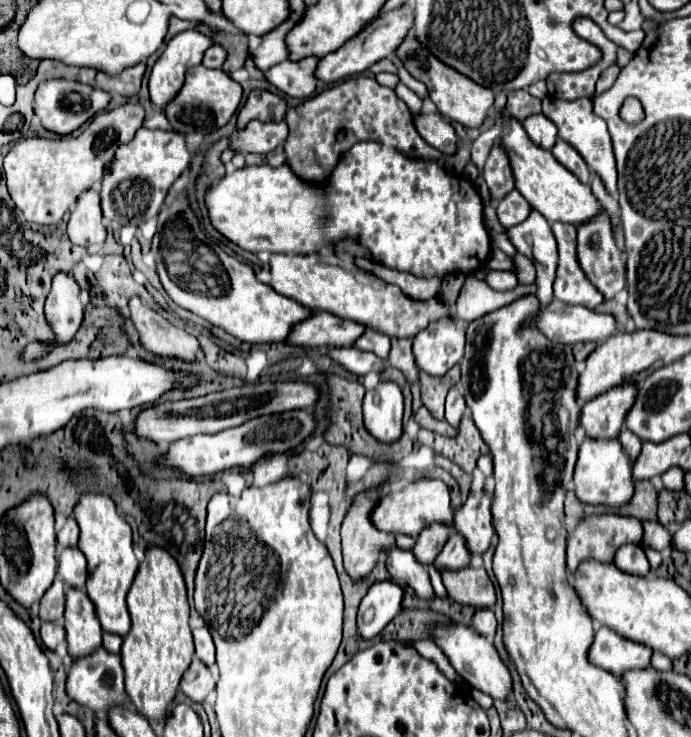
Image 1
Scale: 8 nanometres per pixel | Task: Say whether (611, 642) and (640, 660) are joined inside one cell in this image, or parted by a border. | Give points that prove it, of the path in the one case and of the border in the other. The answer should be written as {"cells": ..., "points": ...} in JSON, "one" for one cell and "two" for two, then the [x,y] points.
{"cells":"one","points":[[639,661]]}

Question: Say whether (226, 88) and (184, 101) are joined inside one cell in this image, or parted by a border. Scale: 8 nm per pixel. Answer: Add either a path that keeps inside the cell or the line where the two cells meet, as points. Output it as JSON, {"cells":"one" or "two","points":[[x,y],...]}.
{"cells":"one","points":[[202,92]]}

